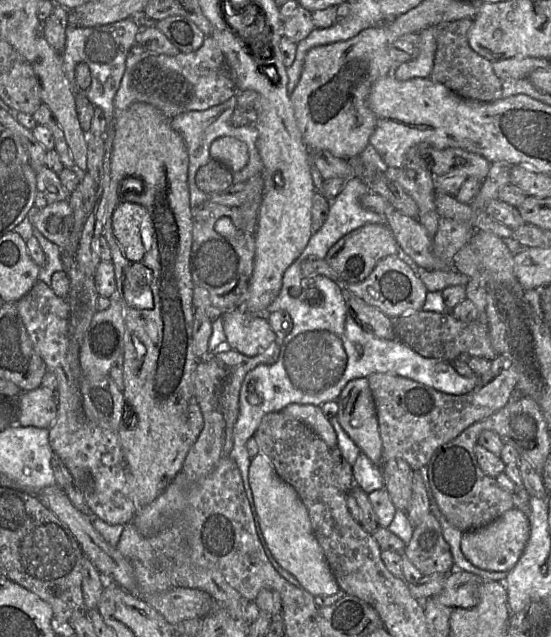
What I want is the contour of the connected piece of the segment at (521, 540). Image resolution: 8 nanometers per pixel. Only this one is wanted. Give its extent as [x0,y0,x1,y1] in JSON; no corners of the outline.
[461,507,530,573]

